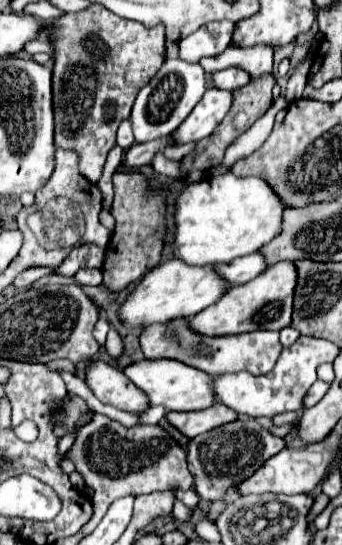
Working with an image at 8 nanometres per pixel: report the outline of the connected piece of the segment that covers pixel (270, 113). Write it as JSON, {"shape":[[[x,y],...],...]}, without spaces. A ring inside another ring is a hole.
{"shape":[[[281,92],[281,96],[273,100],[269,110],[265,112],[265,116],[263,116],[261,120],[257,120],[247,132],[243,132],[243,134],[235,140],[235,144],[231,144],[231,146],[227,148],[225,158],[223,158],[221,164],[227,166],[227,168],[231,168],[231,166],[235,164],[235,160],[239,160],[239,158],[243,158],[243,156],[255,152],[255,150],[267,140],[267,136],[271,134],[275,116],[282,108],[285,108],[285,106],[287,106],[287,100],[285,100],[285,94]]]}

